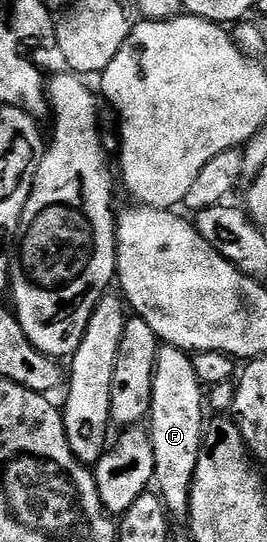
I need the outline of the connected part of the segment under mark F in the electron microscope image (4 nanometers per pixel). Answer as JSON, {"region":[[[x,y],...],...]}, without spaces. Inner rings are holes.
{"region":[[[159,345],[152,380],[148,433],[154,453],[153,485],[166,506],[166,513],[174,520],[190,517],[190,489],[200,460],[204,433],[202,406],[204,410],[204,387],[200,376],[196,376],[193,357],[175,346]]]}

